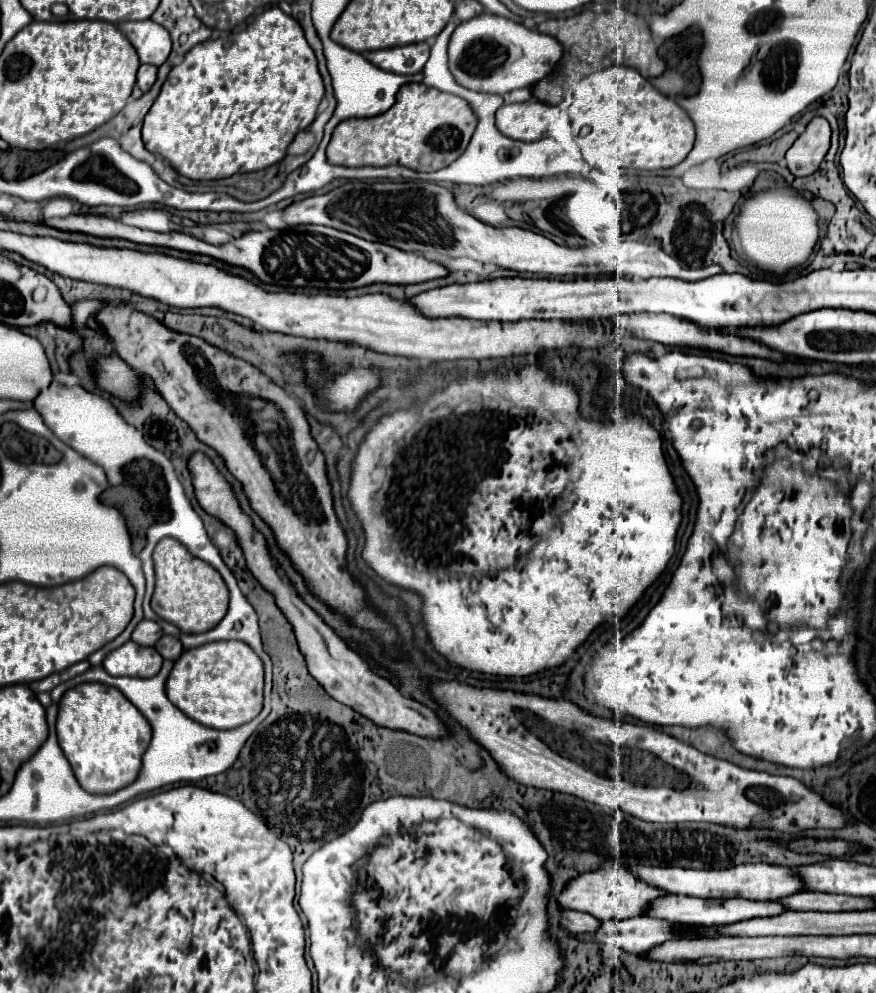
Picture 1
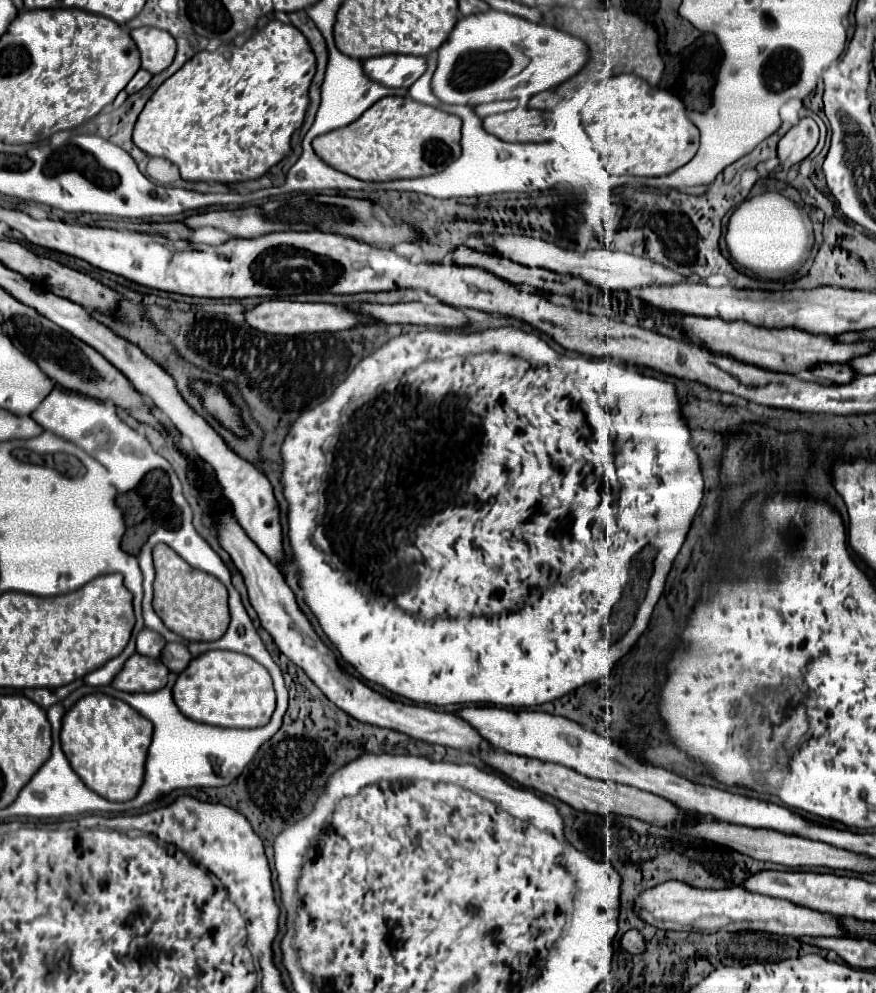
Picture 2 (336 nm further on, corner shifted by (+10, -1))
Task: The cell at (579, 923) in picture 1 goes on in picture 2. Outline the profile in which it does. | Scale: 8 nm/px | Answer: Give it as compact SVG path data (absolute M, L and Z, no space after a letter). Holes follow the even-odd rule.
M631 929L631 931L627 931L621 937L621 947L625 951L629 951L629 953L643 953L645 951L645 941L643 941L643 937L641 937L639 931Z

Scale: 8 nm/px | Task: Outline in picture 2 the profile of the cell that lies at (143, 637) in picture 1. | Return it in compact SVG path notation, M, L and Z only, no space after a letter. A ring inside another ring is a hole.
M141 629L137 635L137 653L143 653L147 657L159 657L161 649L165 647L165 639L155 633L153 629Z

